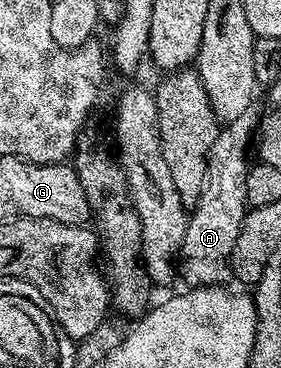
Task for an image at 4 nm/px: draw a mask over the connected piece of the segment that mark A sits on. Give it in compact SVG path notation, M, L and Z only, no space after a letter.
M247 110L242 112L242 116L238 116L238 120L223 123L220 135L216 137L214 144L210 144L204 187L196 205L191 207L186 236L178 255L179 277L184 277L189 282L189 287L224 286L232 278L234 244L244 223L244 215L249 209L246 200L246 176L250 165L248 150L250 154L254 135L262 121L262 114L258 110Z

